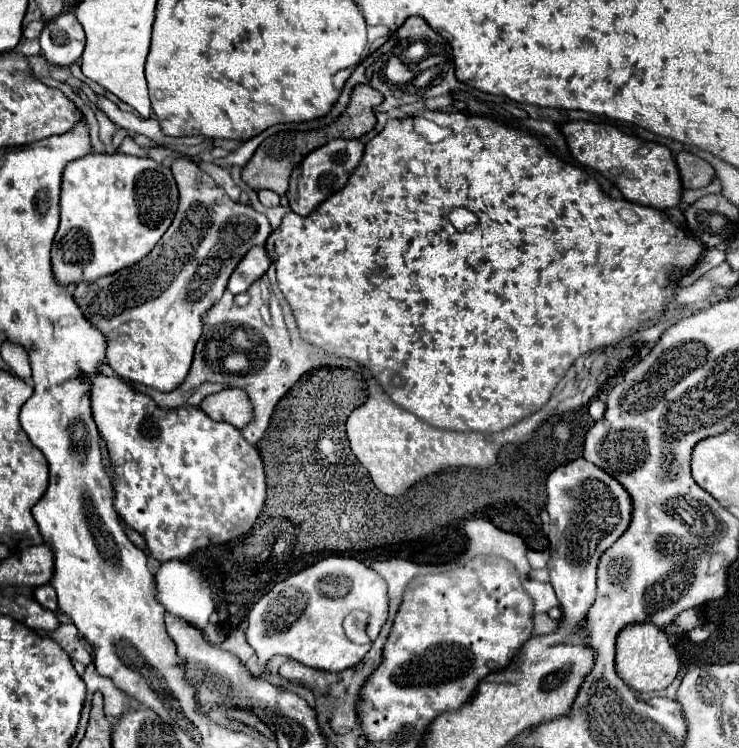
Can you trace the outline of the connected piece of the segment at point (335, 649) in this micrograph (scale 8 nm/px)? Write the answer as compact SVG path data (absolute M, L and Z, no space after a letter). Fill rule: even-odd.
M330 556L324 558L286 580L278 582L268 594L264 594L248 614L248 644L256 650L260 662L268 662L274 654L292 658L304 666L340 672L356 666L378 638L382 624L388 618L388 594L386 580L372 568L366 568L356 558ZM302 596L306 600L302 612ZM352 610L368 614L368 624L362 624L368 634L366 642L354 642L346 636L342 622Z

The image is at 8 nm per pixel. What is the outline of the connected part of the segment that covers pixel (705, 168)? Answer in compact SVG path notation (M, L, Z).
M678 152L676 162L680 168L684 188L704 188L716 176L714 168L706 160L702 160L700 156L696 156L692 152Z

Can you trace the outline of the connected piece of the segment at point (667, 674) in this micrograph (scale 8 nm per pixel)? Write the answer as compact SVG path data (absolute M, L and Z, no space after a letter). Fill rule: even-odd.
M632 624L618 634L616 642L616 672L636 692L656 692L672 684L680 670L676 650L666 638L666 632L654 624Z

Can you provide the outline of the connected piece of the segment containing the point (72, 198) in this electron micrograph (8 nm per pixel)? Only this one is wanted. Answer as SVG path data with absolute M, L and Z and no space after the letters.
M86 154L84 158L78 158L78 160L72 160L66 164L64 172L62 172L62 196L60 196L60 228L56 232L56 238L54 238L54 246L52 246L52 266L54 266L54 276L60 284L68 286L68 284L78 284L82 280L86 282L94 282L96 278L102 278L102 276L108 276L108 274L114 274L126 266L132 266L136 264L138 260L142 260L154 246L156 242L162 238L162 234L168 230L174 214L176 214L176 208L178 208L178 186L174 182L174 176L170 172L168 166L164 164L158 164L156 160L152 158L138 158L138 156L128 156L128 154Z

